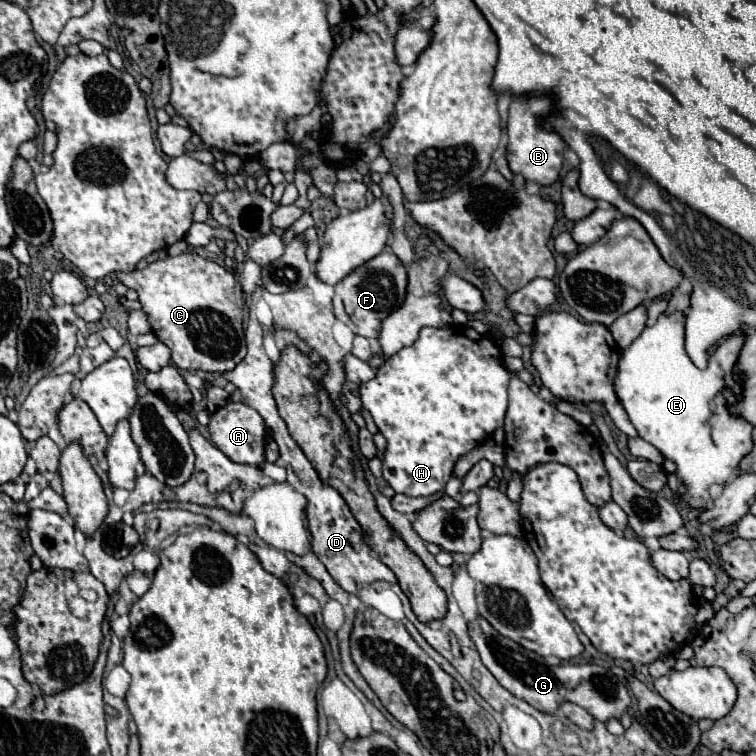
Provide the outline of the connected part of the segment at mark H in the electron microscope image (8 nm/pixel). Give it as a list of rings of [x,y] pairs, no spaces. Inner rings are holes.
[[[450,326],[450,328],[424,328],[420,332],[420,338],[412,344],[412,346],[406,346],[402,348],[400,352],[396,352],[392,358],[388,358],[384,362],[384,366],[378,370],[378,376],[376,380],[370,380],[368,384],[362,384],[360,386],[360,398],[362,398],[362,404],[364,408],[372,414],[378,430],[386,436],[388,440],[388,448],[384,452],[384,466],[382,466],[382,474],[384,474],[384,480],[388,486],[392,486],[398,494],[406,494],[406,496],[430,496],[430,494],[436,494],[436,492],[444,492],[444,486],[448,482],[448,478],[452,476],[452,470],[454,470],[454,464],[466,454],[470,452],[472,448],[480,446],[482,442],[486,442],[496,428],[504,426],[504,414],[506,414],[506,408],[508,408],[508,394],[506,394],[506,388],[508,388],[508,382],[512,378],[512,374],[502,366],[502,352],[498,348],[498,344],[494,342],[494,338],[490,334],[478,334],[476,330],[472,330],[470,326]]]

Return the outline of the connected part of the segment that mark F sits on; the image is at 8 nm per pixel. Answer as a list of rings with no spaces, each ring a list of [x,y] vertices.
[[[382,252],[362,266],[354,268],[334,286],[334,314],[350,326],[350,330],[368,340],[378,338],[382,320],[398,310],[406,298],[406,268],[394,252]]]

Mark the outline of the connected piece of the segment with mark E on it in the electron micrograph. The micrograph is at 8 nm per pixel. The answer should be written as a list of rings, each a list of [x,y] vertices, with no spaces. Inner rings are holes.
[[[672,312],[660,316],[654,326],[646,326],[644,332],[622,350],[618,362],[618,374],[614,378],[614,390],[626,408],[638,436],[650,442],[658,452],[676,464],[676,478],[684,484],[684,494],[680,494],[680,502],[694,510],[704,510],[708,506],[708,486],[726,484],[740,466],[740,460],[752,450],[752,430],[742,416],[730,414],[724,404],[734,402],[732,396],[722,396],[724,392],[732,392],[736,398],[742,398],[742,380],[734,378],[734,366],[738,364],[738,354],[746,336],[730,336],[718,344],[714,354],[708,358],[708,368],[700,370],[692,364],[684,350],[684,314]]]

